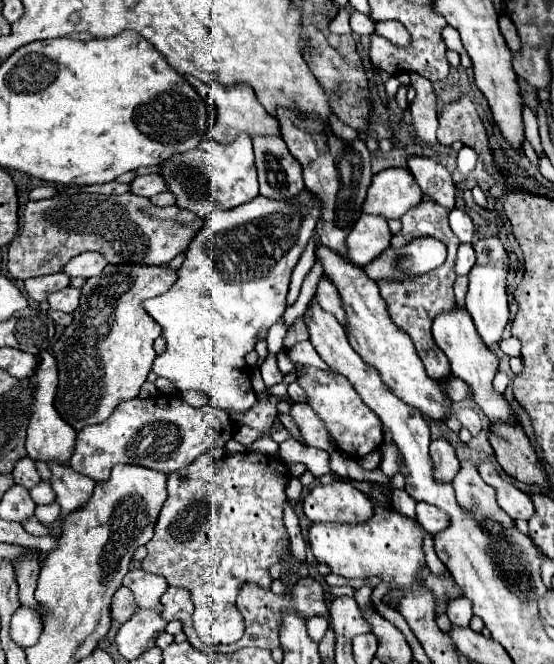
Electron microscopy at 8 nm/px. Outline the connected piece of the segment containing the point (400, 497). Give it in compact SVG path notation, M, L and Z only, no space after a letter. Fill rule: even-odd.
M404 489L392 493L392 509L398 515L402 515L406 519L412 519L416 523L416 501Z

